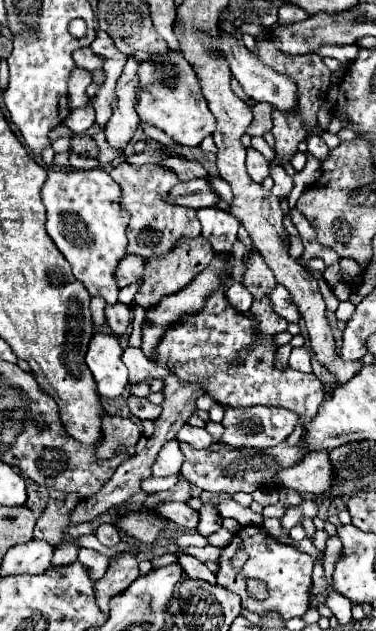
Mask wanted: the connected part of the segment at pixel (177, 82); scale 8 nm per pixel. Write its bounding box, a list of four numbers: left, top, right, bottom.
[136,60,216,146]

